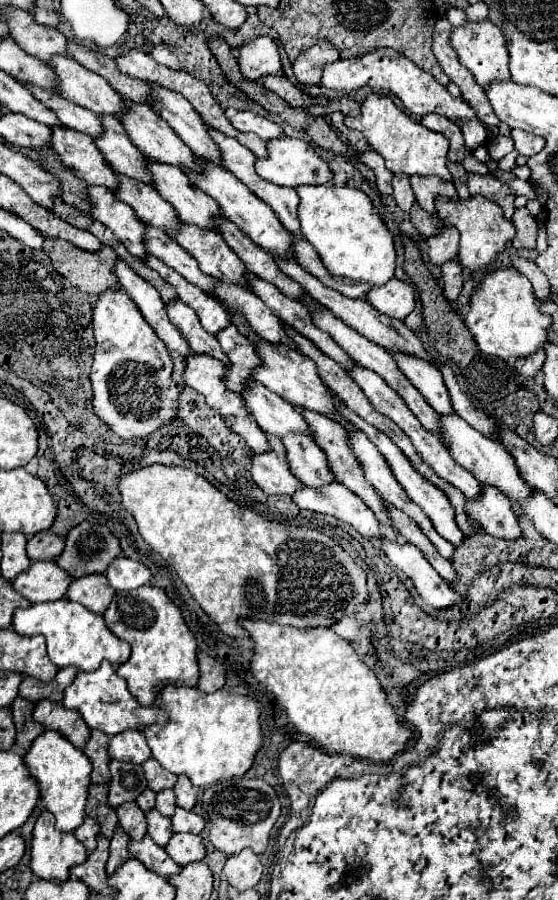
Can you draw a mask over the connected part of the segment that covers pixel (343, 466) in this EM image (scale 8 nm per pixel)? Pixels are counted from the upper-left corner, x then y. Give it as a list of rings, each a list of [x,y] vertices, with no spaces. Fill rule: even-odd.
[[[299,408],[299,412],[301,412],[301,416],[305,418],[305,422],[309,424],[309,430],[313,432],[313,434],[311,434],[313,440],[315,440],[317,446],[325,452],[327,462],[329,462],[329,470],[333,472],[333,476],[337,478],[337,482],[341,482],[345,488],[349,488],[353,494],[357,494],[361,500],[365,500],[365,504],[375,512],[375,516],[377,516],[379,522],[383,522],[385,526],[391,526],[389,516],[385,514],[385,508],[383,508],[381,498],[377,496],[377,492],[373,490],[373,486],[369,486],[369,482],[367,482],[365,476],[361,474],[361,466],[357,466],[357,460],[353,458],[353,452],[351,452],[349,446],[345,444],[345,430],[343,430],[343,426],[337,424],[335,420],[329,420],[329,418],[323,416],[323,414],[313,412],[313,410],[303,410],[303,408]]]

